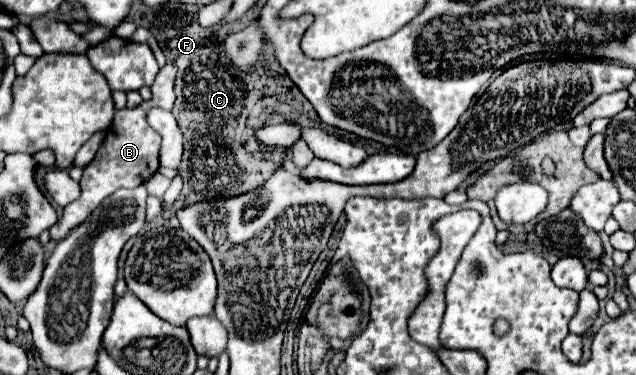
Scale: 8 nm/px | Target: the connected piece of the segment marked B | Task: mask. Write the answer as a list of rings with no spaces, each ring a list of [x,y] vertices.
[[[165,64],[153,86],[151,94],[153,98],[147,102],[141,102],[137,108],[123,108],[115,112],[115,122],[113,126],[105,132],[105,138],[95,154],[95,158],[85,166],[83,176],[81,176],[81,196],[65,206],[63,216],[55,226],[49,228],[51,240],[63,240],[71,228],[81,224],[107,196],[111,196],[117,188],[137,188],[143,182],[147,182],[157,170],[159,170],[159,152],[161,152],[161,136],[147,124],[147,112],[155,106],[171,110],[175,104],[175,64]]]

